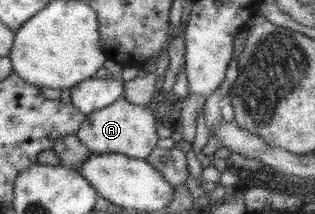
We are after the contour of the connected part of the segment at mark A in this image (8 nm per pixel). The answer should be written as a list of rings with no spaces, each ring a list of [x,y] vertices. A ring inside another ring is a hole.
[[[120,97],[110,105],[93,111],[80,124],[75,135],[93,152],[120,152],[144,160],[156,147],[156,113],[151,105],[138,105]]]

